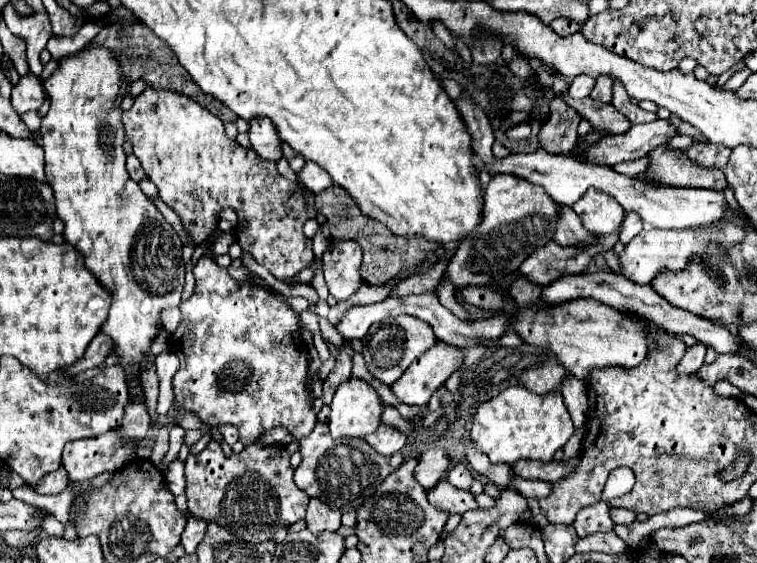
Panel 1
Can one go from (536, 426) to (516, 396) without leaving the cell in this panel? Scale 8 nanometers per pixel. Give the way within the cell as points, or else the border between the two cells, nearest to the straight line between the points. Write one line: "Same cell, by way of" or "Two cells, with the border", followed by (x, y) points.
Same cell, by way of (528, 412)

